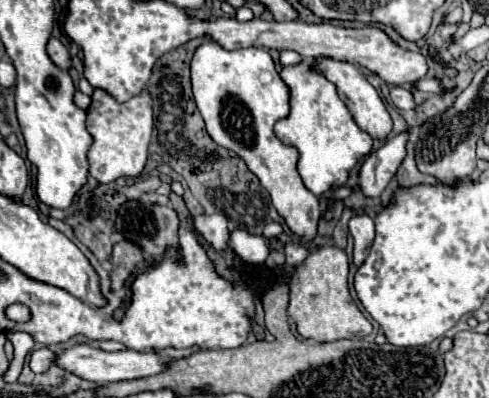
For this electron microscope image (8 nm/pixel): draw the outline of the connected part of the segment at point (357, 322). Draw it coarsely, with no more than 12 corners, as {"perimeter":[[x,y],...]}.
{"perimeter":[[343,249],[309,255],[289,283],[287,313],[317,343],[373,327],[347,287]]}

